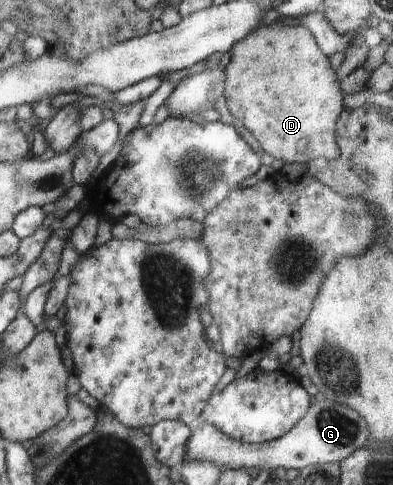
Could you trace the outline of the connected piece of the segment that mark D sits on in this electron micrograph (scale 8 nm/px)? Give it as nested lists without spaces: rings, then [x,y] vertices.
[[[281,20],[256,31],[258,33],[250,33],[240,43],[233,45],[222,67],[223,98],[230,113],[237,123],[244,125],[258,139],[264,153],[270,153],[270,159],[282,159],[285,163],[308,163],[317,157],[329,161],[338,159],[341,150],[337,139],[334,139],[337,137],[334,135],[334,125],[344,109],[344,95],[328,57],[316,45],[314,33],[306,26],[284,25]]]

